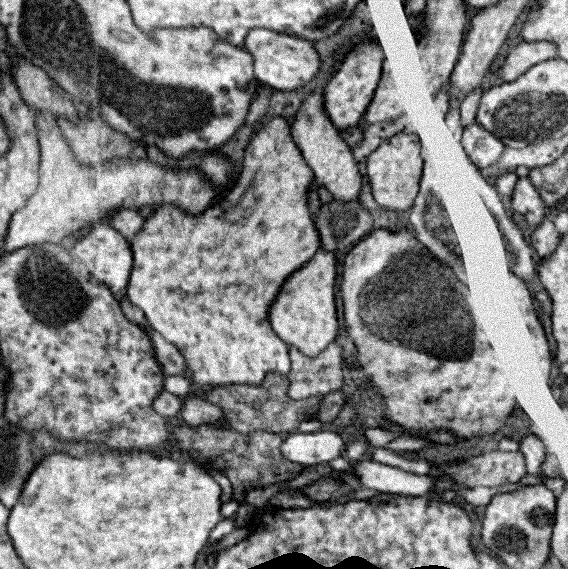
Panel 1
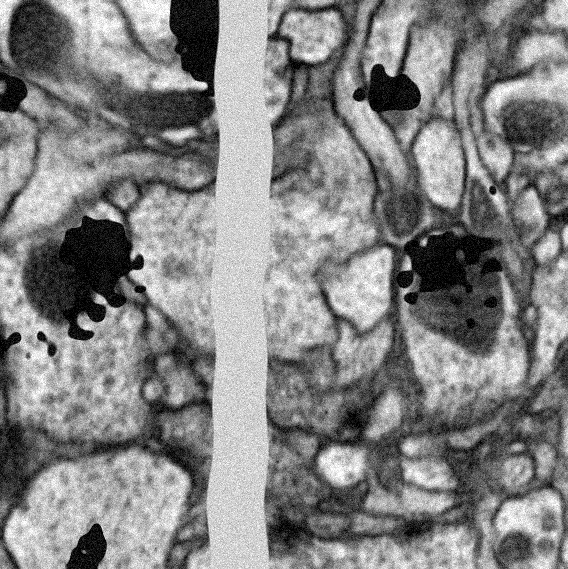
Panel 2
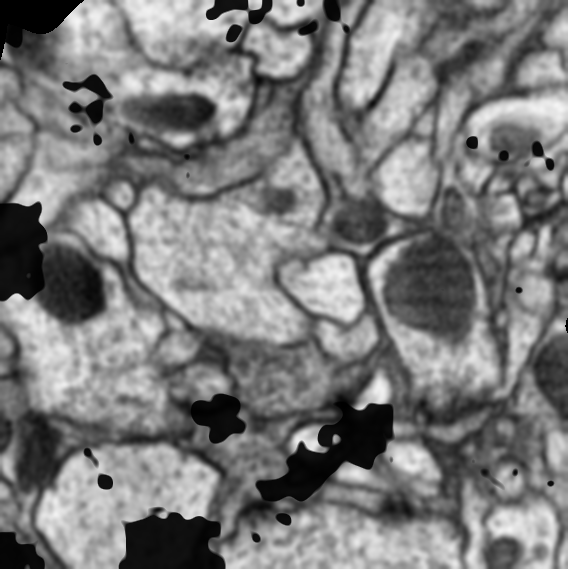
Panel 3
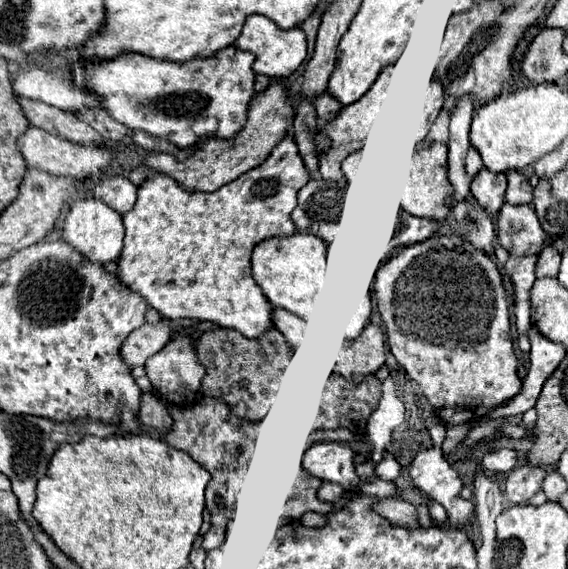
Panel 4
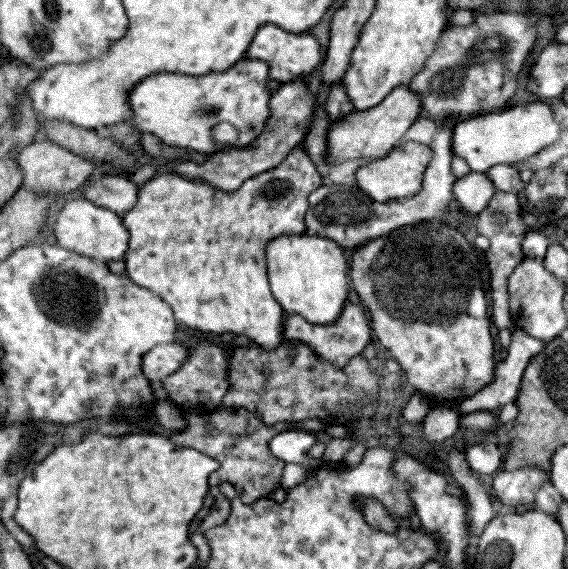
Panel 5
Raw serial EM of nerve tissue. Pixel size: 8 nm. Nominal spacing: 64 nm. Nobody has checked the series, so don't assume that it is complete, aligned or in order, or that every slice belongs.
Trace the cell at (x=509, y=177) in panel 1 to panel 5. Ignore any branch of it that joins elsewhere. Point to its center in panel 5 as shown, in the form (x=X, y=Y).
(x=505, y=176)

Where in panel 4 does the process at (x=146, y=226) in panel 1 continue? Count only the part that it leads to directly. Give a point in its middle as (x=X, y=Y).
(x=190, y=251)

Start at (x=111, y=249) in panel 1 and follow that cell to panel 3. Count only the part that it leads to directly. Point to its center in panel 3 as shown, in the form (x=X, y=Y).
(x=101, y=227)

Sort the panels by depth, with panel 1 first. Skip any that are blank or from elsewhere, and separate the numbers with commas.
1, 2, 3, 4, 5

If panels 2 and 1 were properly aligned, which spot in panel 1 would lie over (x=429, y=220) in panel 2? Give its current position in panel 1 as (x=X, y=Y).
(x=373, y=219)

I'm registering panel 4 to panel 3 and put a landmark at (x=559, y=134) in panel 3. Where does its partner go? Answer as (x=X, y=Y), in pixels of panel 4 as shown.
(x=566, y=135)

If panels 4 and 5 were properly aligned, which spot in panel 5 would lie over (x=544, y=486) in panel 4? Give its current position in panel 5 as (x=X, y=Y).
(x=534, y=488)

